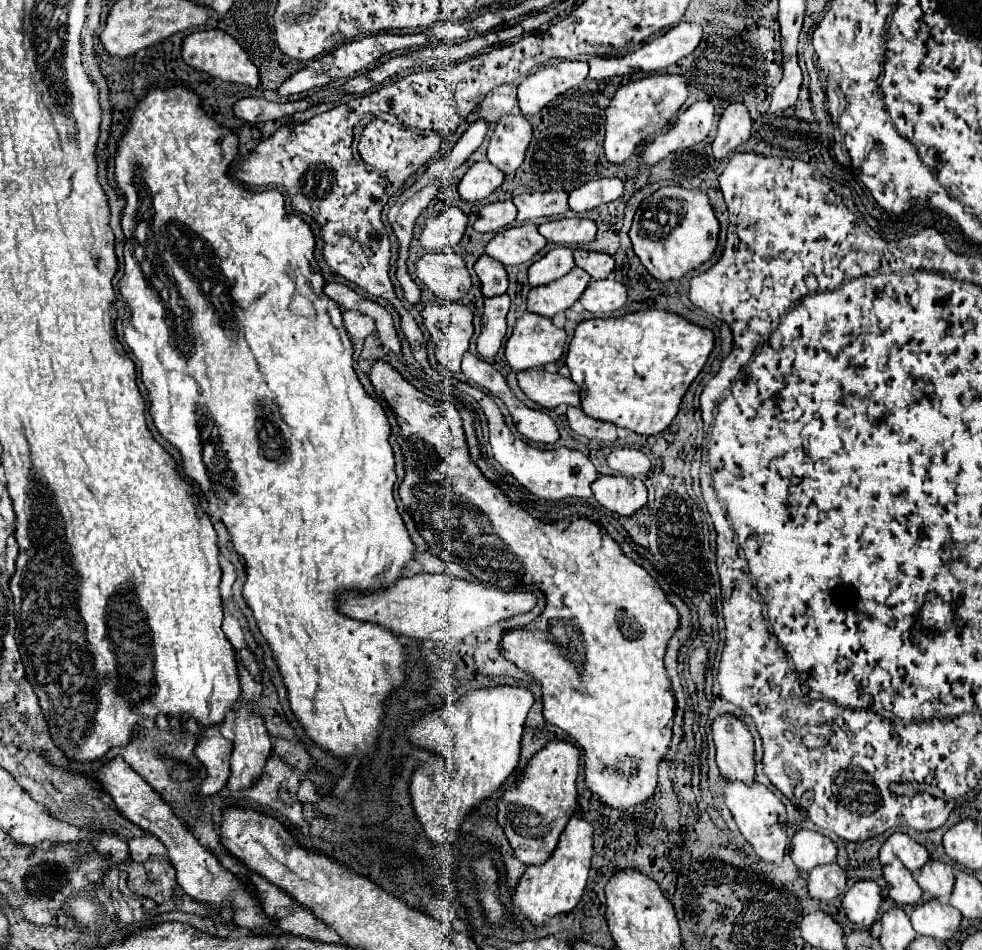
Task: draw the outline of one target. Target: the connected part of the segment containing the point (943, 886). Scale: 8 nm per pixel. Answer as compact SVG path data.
M929 860L917 876L917 884L921 886L923 892L927 892L933 898L939 898L943 902L949 900L951 890L955 886L955 874L953 866L939 862L939 860Z

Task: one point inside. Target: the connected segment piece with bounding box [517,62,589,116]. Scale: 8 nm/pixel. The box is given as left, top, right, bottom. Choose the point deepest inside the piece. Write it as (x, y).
(537, 90)

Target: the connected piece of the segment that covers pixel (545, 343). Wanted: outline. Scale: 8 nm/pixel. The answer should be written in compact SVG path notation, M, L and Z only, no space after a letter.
M525 312L505 342L507 364L515 372L521 372L557 362L563 354L565 340L565 330L553 326L549 318Z

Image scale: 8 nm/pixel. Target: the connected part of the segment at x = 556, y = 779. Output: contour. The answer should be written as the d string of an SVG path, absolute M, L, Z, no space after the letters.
M551 740L535 752L523 768L521 778L497 800L497 822L505 832L515 856L525 864L543 864L555 850L567 820L577 808L575 780L579 772L579 750L565 740Z

